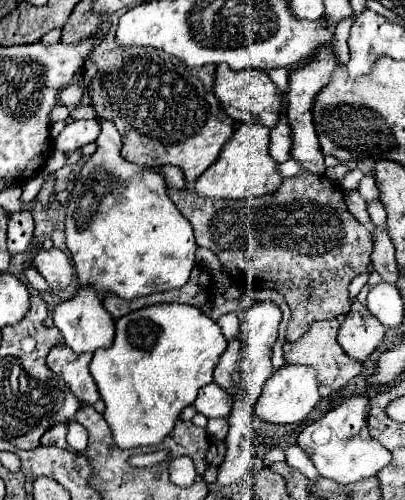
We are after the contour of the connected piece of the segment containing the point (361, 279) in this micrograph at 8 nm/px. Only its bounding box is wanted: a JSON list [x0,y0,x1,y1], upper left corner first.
[349,272,367,302]

